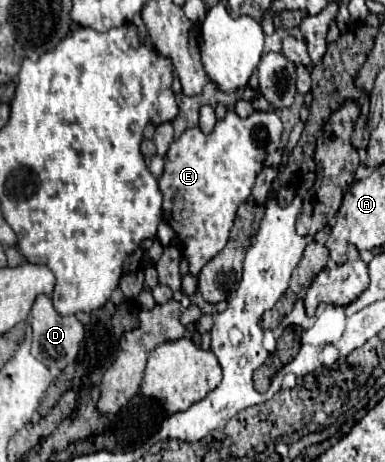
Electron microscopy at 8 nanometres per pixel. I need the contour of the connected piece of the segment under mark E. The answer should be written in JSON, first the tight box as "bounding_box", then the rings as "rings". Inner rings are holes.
{"bounding_box":[158,111,282,275],"rings":[[[230,111],[216,123],[212,133],[204,135],[200,127],[186,129],[182,137],[170,145],[164,157],[164,175],[158,181],[164,195],[162,211],[166,223],[178,233],[182,255],[190,263],[190,275],[198,275],[226,245],[238,203],[250,199],[254,179],[266,155],[278,149],[280,135],[282,121],[276,111],[254,111],[246,119]]]}

